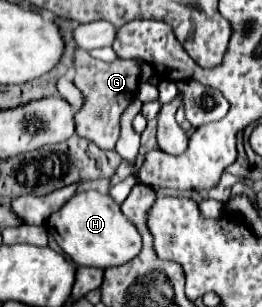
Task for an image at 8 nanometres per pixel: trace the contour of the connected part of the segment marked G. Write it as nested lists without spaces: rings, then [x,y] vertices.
[[[75,48],[75,86],[83,94],[83,106],[75,112],[75,126],[77,136],[91,140],[95,146],[103,150],[115,150],[121,132],[121,114],[129,108],[133,98],[137,96],[139,76],[141,76],[141,62],[137,60],[115,60],[115,62],[101,62],[89,56],[83,48]]]

